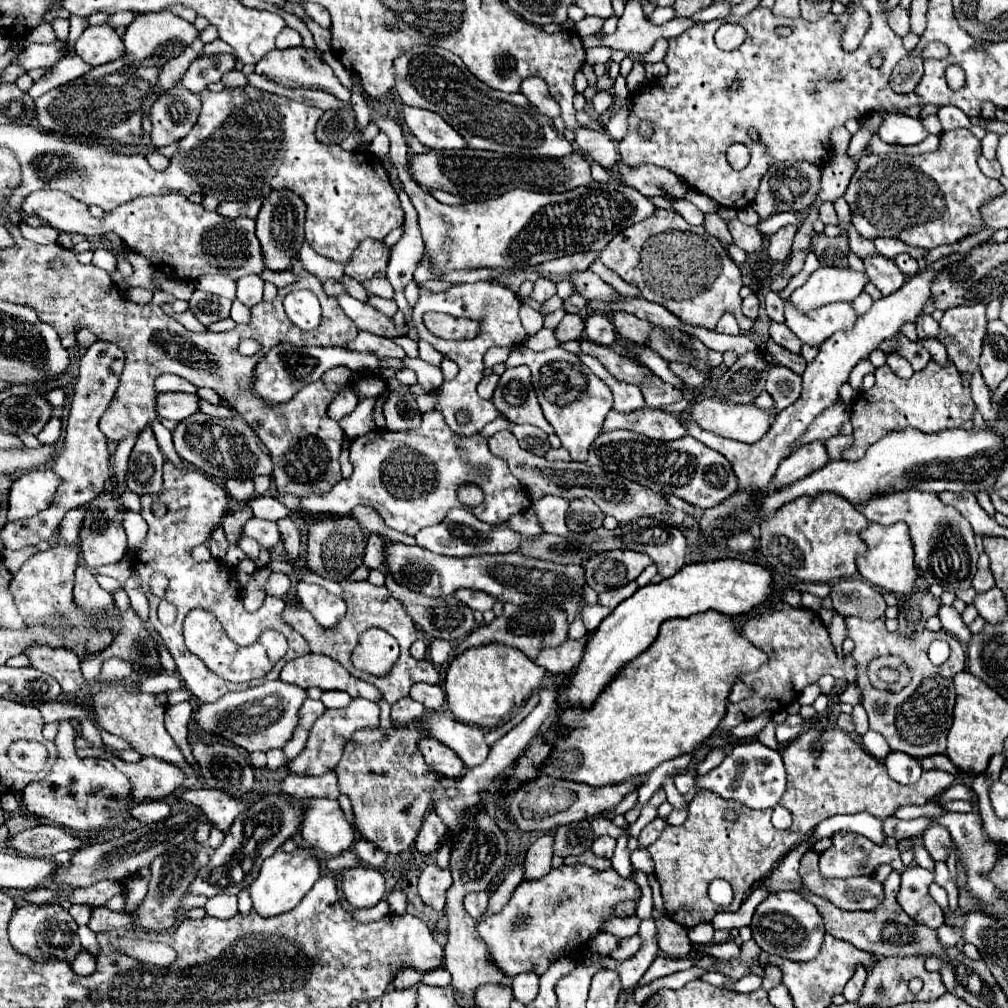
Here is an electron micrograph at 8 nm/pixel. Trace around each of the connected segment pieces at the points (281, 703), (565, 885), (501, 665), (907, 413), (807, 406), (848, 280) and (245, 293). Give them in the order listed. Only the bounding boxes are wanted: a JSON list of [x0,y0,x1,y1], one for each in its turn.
[[194,680,306,752],[476,864,642,978],[444,644,546,728],[842,360,974,460],[632,268,944,494],[790,268,866,314],[236,276,264,306]]

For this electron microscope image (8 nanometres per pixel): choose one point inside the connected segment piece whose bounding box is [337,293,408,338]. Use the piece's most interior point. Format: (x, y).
(364, 316)

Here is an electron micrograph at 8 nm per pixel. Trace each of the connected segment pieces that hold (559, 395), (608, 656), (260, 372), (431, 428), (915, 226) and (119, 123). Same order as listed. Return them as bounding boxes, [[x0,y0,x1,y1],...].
[[504,346,612,462],[548,558,774,736],[254,344,380,404],[298,410,530,536],[844,128,1004,248],[36,12,202,144]]

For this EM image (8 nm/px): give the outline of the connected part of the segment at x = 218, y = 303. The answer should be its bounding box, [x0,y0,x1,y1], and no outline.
[190,290,232,326]

